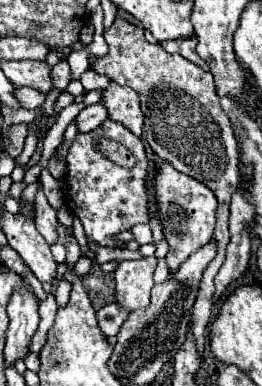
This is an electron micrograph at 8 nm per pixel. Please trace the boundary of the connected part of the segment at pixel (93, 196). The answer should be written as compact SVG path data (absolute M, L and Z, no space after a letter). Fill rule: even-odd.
M106 120L100 128L78 134L68 150L68 174L66 174L68 190L70 190L70 212L82 222L86 238L88 238L88 250L82 254L90 260L96 260L96 248L94 246L108 246L108 248L126 248L124 242L116 240L120 232L130 230L136 224L148 224L148 184L150 184L150 170L148 170L148 158L144 144L138 136L134 136L128 128L124 128L118 122ZM100 136L114 136L116 142L124 144L136 158L138 164L132 170L120 168L112 164L108 158L104 158L100 152L94 150L94 140Z

